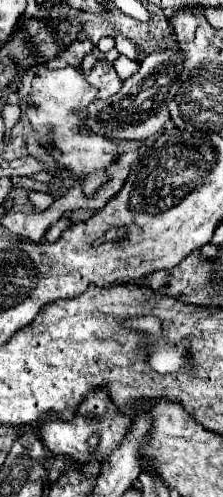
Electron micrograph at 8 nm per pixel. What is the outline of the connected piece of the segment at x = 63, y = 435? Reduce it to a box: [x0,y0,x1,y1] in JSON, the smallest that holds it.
[40,391,134,463]

